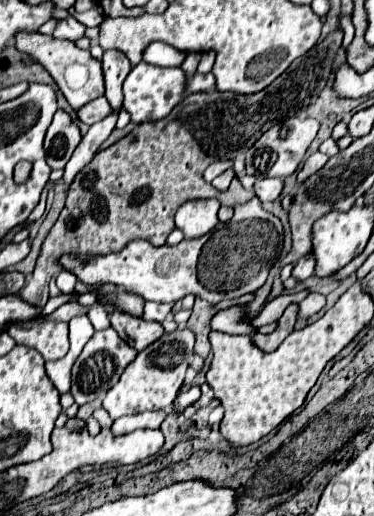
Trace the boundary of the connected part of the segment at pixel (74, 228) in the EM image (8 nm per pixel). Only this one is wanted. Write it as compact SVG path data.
M338 25L324 41L296 59L270 87L254 95L216 89L188 93L166 119L142 123L112 147L98 151L92 163L88 163L70 185L66 207L44 239L32 279L28 287L24 287L24 299L32 305L46 305L48 281L60 271L66 271L58 263L66 253L74 253L86 263L86 259L94 255L118 253L134 239L164 245L174 227L174 215L186 201L216 197L222 205L236 207L256 197L254 191L242 187L238 177L232 179L226 191L218 191L204 183L202 173L218 159L230 161L240 151L248 151L274 123L296 117L298 111L306 111L314 95L326 87L328 75L334 75L334 59L342 45L342 37L344 33Z

